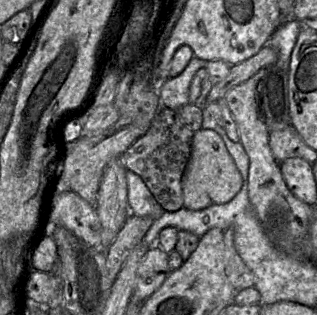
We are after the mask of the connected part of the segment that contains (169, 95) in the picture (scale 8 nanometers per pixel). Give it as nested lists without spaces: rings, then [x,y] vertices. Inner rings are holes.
[[[193,56],[181,74],[166,80],[163,84],[157,84],[161,106],[178,110],[182,106],[189,104],[191,81],[199,69],[206,68],[207,62]]]

